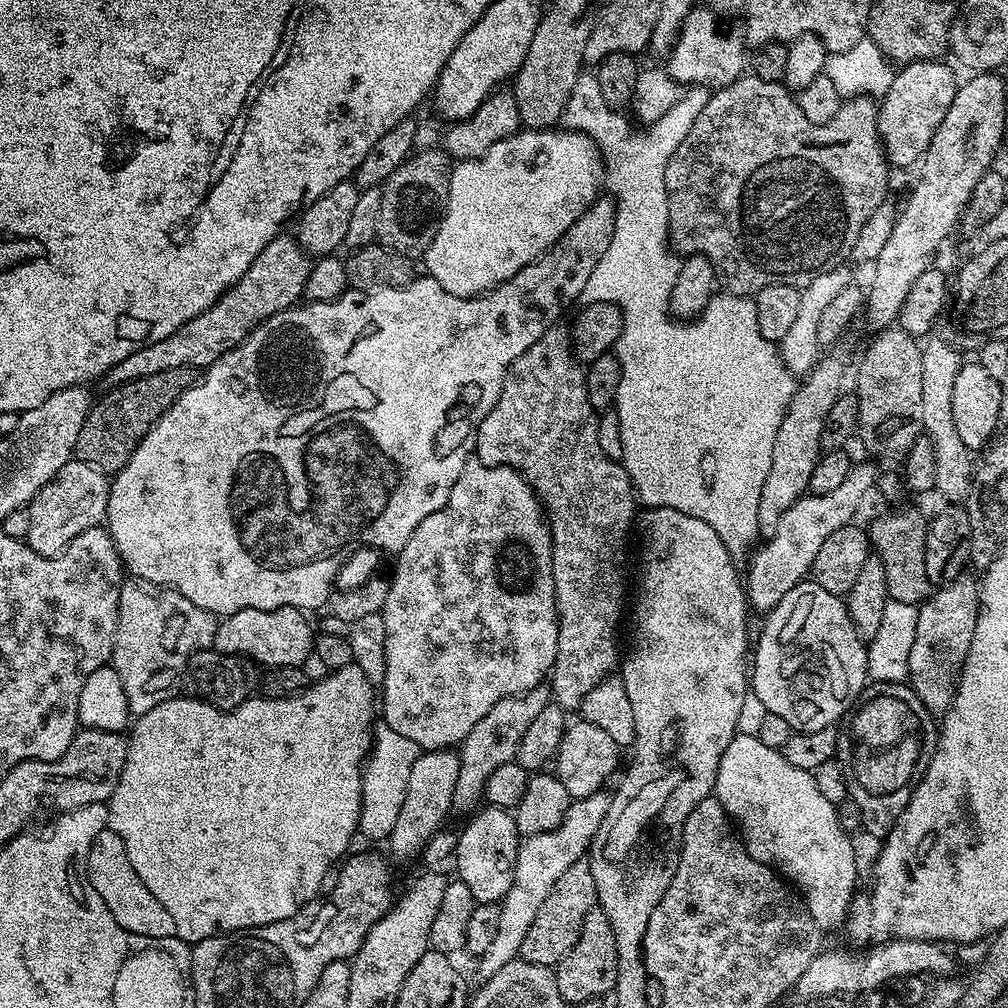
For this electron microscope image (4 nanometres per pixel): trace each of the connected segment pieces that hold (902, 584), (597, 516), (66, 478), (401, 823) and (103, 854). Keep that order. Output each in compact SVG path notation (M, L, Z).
M904 508L889 516L880 516L870 527L870 544L886 570L889 600L917 606L924 603L934 585L926 578L926 530L928 520L916 508Z
M560 326L549 328L548 333L543 338L534 342L534 346L530 346L530 350L526 350L526 354L522 354L522 358L518 358L510 366L498 402L492 407L490 414L486 414L486 418L482 418L482 426L478 430L476 451L474 453L475 459L482 461L484 464L506 466L520 473L526 483L535 490L536 497L540 499L544 515L548 521L548 529L552 531L552 573L554 574L556 613L560 619L560 629L558 630L558 654L550 673L550 696L555 703L565 710L579 709L584 696L590 694L590 690L594 690L594 686L598 686L602 681L609 679L610 674L615 673L621 663L622 648L620 652L619 646L616 645L616 631L620 628L620 615L624 612L624 583L628 580L628 535L631 532L633 535L634 525L638 520L638 511L636 512L638 497L627 470L624 469L621 461L606 458L606 454L602 454L602 446L598 446L598 426L596 425L598 412L597 409L590 406L590 398L586 390L587 377L588 373L585 365L572 350L571 335L565 329L563 332Z
M71 459L62 470L38 494L32 503L27 505L30 510L30 530L26 542L43 556L59 557L78 534L91 528L101 527L108 514L108 490L110 480L105 473L94 466L78 459Z
M451 749L438 751L421 751L414 762L414 770L410 770L410 782L406 782L406 798L402 801L402 810L398 810L398 822L394 822L394 830L390 837L392 852L400 860L408 860L411 856L419 857L423 853L433 835L445 827L448 812L453 811L454 782L458 782L458 766L460 757Z
M112 829L100 831L89 843L88 880L98 892L98 896L106 902L114 920L128 933L141 934L143 937L166 938L176 935L177 927L174 918L167 913L166 908L154 898L149 888L130 863L122 838L114 834Z

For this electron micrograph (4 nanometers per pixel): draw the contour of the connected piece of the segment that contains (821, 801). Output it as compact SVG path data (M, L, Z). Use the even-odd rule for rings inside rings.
M738 734L730 746L726 746L726 754L722 754L714 795L734 821L747 852L767 868L775 868L789 884L798 889L804 905L810 910L810 916L820 929L836 928L839 924L841 927L847 921L852 897L858 891L852 837L839 825L837 805L828 802L818 790L813 773L790 766L783 751L762 746L756 736Z

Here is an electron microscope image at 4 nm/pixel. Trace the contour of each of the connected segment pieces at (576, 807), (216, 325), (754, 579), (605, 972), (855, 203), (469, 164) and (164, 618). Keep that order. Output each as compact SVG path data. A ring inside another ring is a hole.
M603 791L596 792L590 798L573 800L566 810L566 818L554 830L546 834L527 837L521 843L514 870L514 882L503 900L499 901L500 917L498 918L498 934L494 934L494 942L490 942L490 950L486 950L476 963L476 972L481 981L486 981L502 966L506 966L520 955L522 938L526 938L526 930L534 922L534 914L538 914L538 906L546 902L546 894L554 890L554 882L570 870L592 847L592 839L598 834L598 826L602 826L602 818L606 818L609 797Z
M287 234L275 236L264 247L262 254L250 262L250 270L246 270L240 281L216 300L214 306L198 314L198 318L190 318L190 322L174 330L170 338L162 338L162 342L154 342L122 358L122 362L104 373L103 387L111 390L127 380L141 380L150 374L162 374L162 370L208 369L218 358L222 358L222 354L237 348L263 320L293 307L304 295L306 278L310 276L312 266L313 261L295 238Z
M857 463L846 482L838 486L838 490L817 496L805 494L796 500L794 506L790 506L790 510L782 514L782 522L778 522L774 534L767 537L763 541L764 545L761 543L747 557L746 595L749 605L755 611L757 608L761 614L767 614L774 606L778 606L778 602L782 602L782 598L786 598L786 594L790 594L790 590L794 590L794 586L798 586L811 573L812 563L818 555L818 549L822 547L822 542L826 542L826 538L830 538L834 530L857 519L856 511L859 510L864 495L871 488L873 491L877 484L878 468L872 464Z
M600 907L590 910L586 918L582 918L582 926L578 934L578 942L574 942L574 950L560 964L555 965L558 994L562 994L565 1005L574 1006L578 1002L598 1000L615 989L618 978L618 950L614 942L614 929L610 926L610 918Z
M745 74L725 88L715 89L709 95L706 106L698 118L694 118L694 126L690 126L690 134L682 138L682 146L674 150L670 162L666 166L666 190L668 191L668 243L673 252L681 257L704 256L714 266L716 279L733 296L755 297L762 286L774 286L774 282L782 282L786 286L807 288L818 274L841 267L852 255L852 248L858 242L858 234L862 234L862 226L886 202L884 196L888 192L888 172L890 165L884 155L884 145L880 143L878 130L878 104L870 96L854 96L841 103L838 114L825 124L815 124L802 114L796 96L781 82L766 82L755 74Z
M555 127L515 132L502 142L494 142L494 146L490 146L490 150L486 150L486 154L473 160L459 161L452 170L450 198L442 222L438 226L438 234L434 234L434 242L430 242L430 246L422 257L422 263L428 267L425 268L427 275L433 276L442 286L442 290L450 290L450 294L459 296L481 296L483 292L497 288L502 282L514 278L514 274L518 274L518 270L522 270L528 264L533 264L547 248L553 248L558 242L558 238L562 238L562 234L566 234L566 230L570 230L570 226L574 226L574 222L578 222L578 218L601 195L600 184L602 188L602 177L605 172L606 165L602 159L602 153L585 132L569 132L557 130Z
M128 582L120 589L118 602L118 624L114 634L112 659L110 667L122 678L122 690L126 690L128 710L133 717L146 714L146 710L154 710L164 700L173 699L174 692L168 687L176 679L185 675L188 659L204 648L212 647L216 637L217 617L202 610L202 606L194 606L190 598L171 590L161 590L143 582Z

